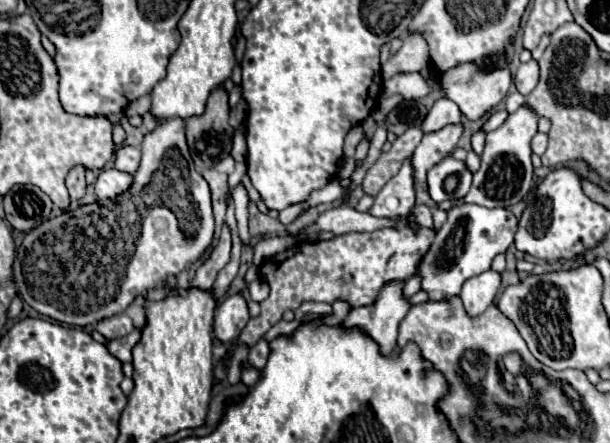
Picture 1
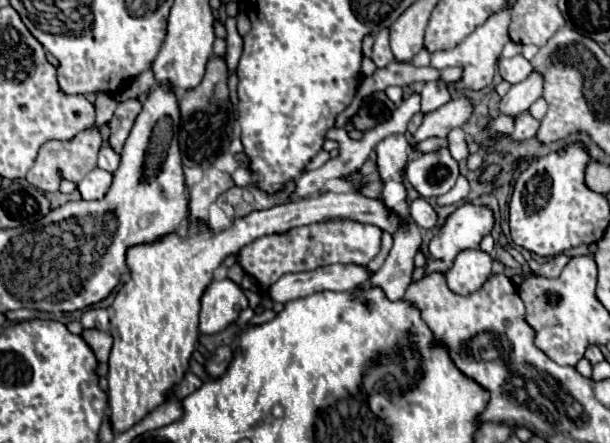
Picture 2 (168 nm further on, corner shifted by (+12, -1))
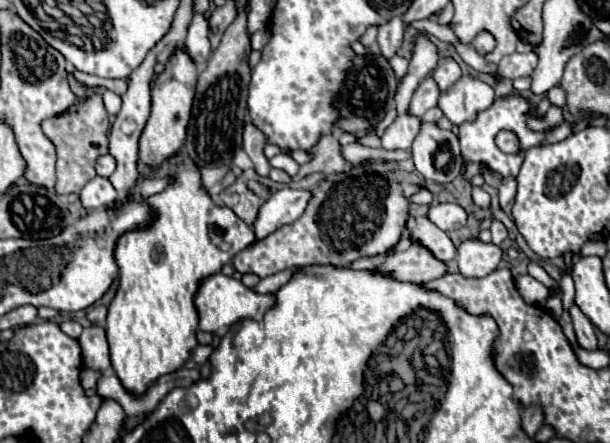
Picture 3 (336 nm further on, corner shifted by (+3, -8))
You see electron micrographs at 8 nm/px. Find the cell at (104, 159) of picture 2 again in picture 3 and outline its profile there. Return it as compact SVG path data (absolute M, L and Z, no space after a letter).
M101 155L101 157L97 159L95 171L97 171L97 175L101 175L101 177L109 177L109 175L115 171L115 159L113 159L111 155Z

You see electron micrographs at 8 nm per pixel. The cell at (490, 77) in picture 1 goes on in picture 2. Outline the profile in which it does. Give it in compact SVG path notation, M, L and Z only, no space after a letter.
M506 8L504 12L498 12L496 16L490 16L486 20L486 24L482 24L480 28L476 28L476 32L472 32L472 36L468 36L468 40L464 40L464 44L458 44L456 48L448 50L448 52L434 52L432 54L432 68L444 70L448 66L458 66L462 68L462 76L460 80L452 82L450 88L456 92L466 92L466 90L482 90L486 86L492 84L494 80L494 72L496 72L496 64L498 58L502 54L502 48L506 44L508 38L508 22L510 22L510 10Z

